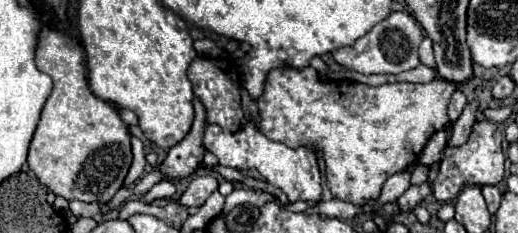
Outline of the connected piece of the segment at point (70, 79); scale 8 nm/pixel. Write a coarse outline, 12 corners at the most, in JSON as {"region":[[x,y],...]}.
{"region":[[43,28],[53,92],[29,168],[57,196],[109,202],[131,166],[117,108],[77,40]]}

